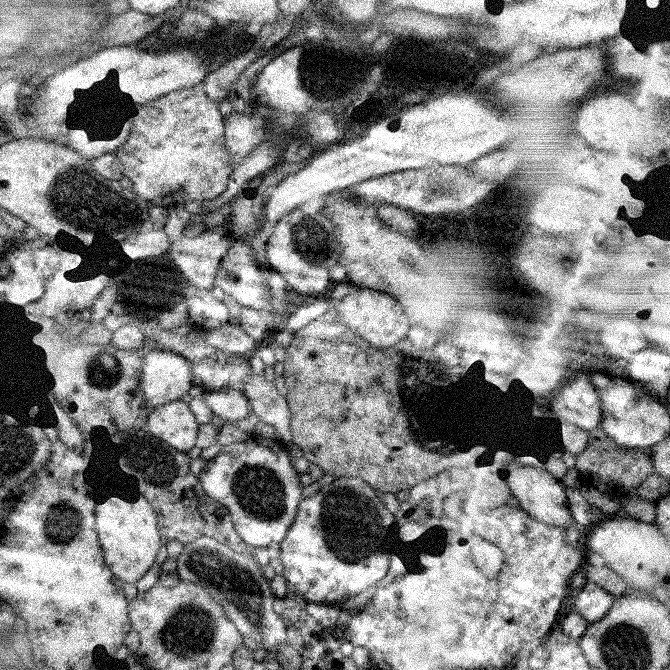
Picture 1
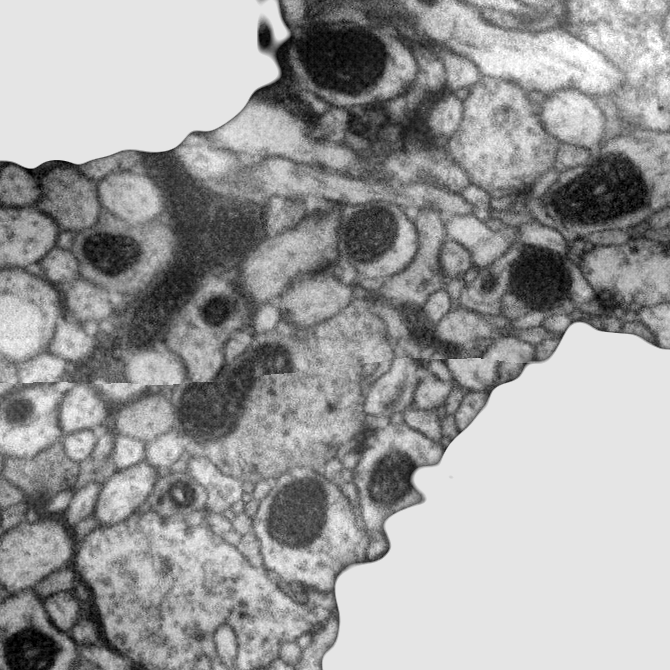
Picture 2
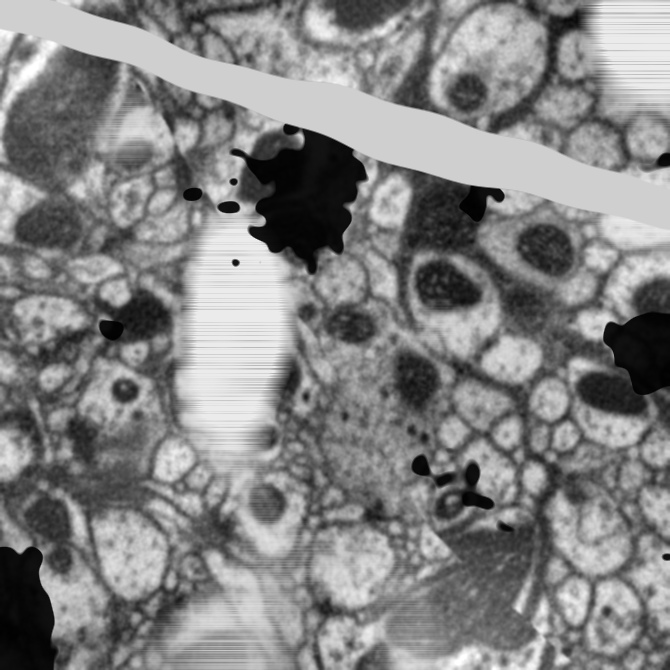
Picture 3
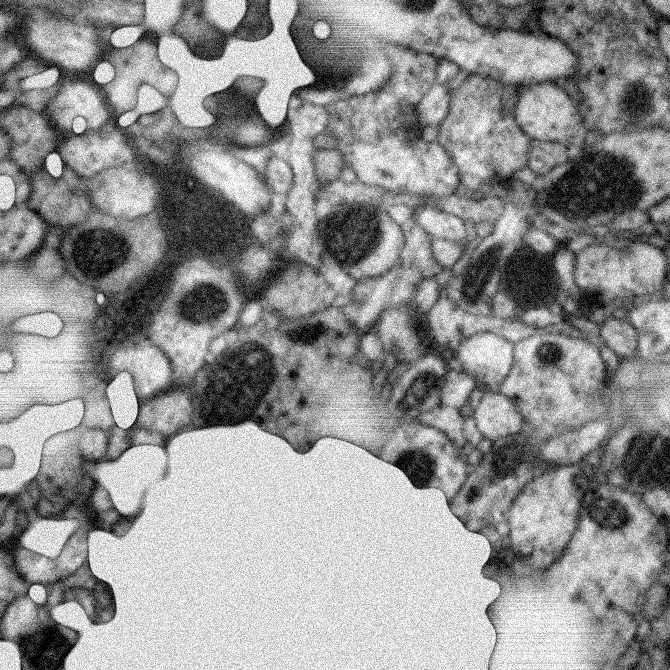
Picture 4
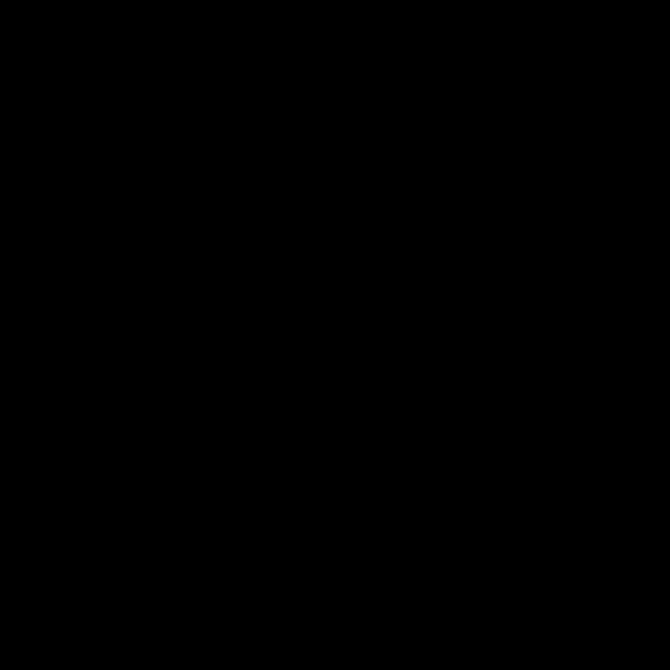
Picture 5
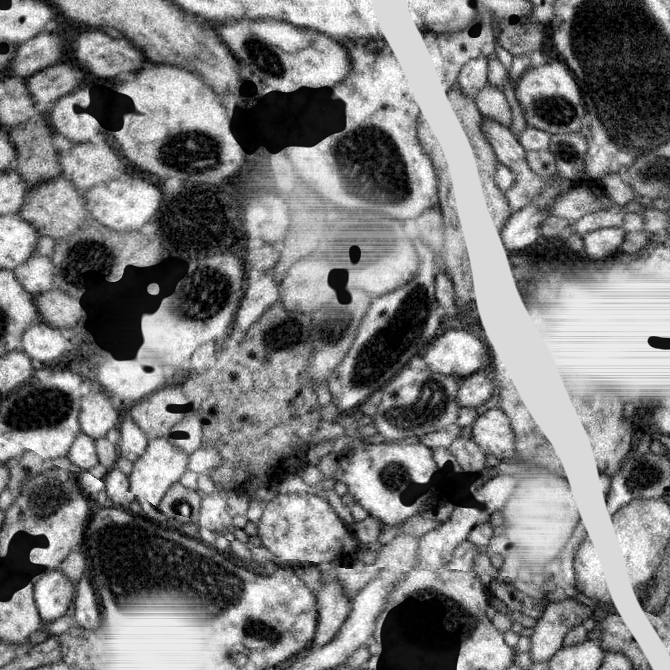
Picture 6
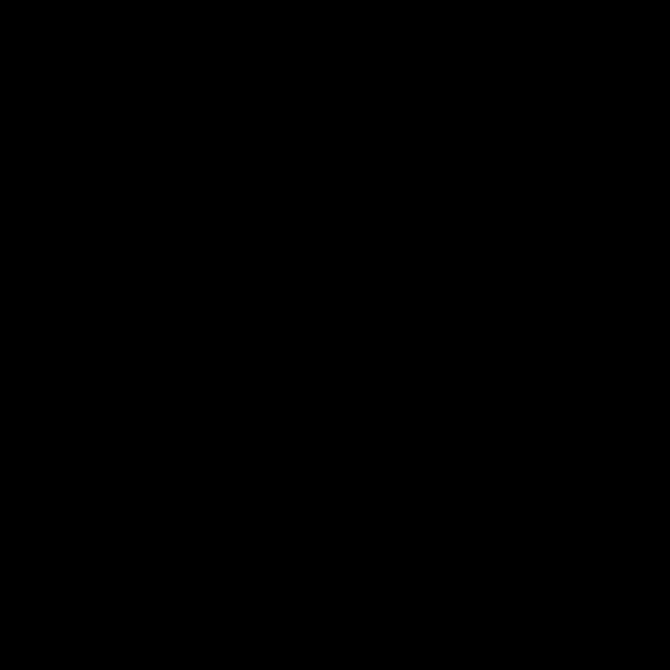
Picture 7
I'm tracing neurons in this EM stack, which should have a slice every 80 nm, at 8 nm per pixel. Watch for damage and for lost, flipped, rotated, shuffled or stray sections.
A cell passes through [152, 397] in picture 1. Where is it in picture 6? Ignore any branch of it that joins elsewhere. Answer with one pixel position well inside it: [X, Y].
[457, 354]

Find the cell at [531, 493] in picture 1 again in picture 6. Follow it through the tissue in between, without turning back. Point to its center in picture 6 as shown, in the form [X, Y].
[151, 476]

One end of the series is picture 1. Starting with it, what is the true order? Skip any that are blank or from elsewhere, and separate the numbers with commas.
1, 2, 4, 3, 6

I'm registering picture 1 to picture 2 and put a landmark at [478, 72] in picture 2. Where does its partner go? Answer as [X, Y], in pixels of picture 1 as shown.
[206, 81]

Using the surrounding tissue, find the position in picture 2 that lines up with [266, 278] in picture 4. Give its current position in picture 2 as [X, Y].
[284, 278]

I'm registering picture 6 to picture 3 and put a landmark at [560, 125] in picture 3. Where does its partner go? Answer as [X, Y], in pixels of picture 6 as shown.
[85, 185]

